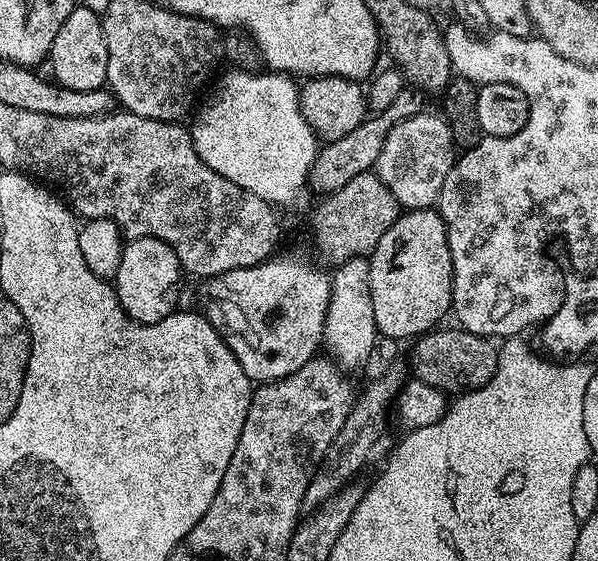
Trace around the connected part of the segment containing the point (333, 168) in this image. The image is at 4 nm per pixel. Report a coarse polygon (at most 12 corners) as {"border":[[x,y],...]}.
{"border":[[405,89],[388,109],[329,140],[314,158],[313,190],[329,193],[373,171],[401,119],[423,114]]}

